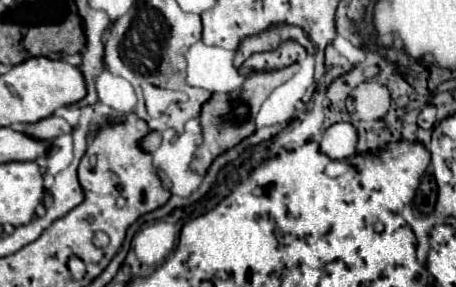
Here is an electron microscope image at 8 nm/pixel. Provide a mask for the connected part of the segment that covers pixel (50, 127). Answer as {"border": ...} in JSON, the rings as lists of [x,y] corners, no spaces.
{"border":[[[47,116],[35,124],[27,124],[23,128],[23,134],[29,134],[29,138],[41,138],[43,142],[51,142],[53,138],[71,132],[71,126],[57,116]]]}

